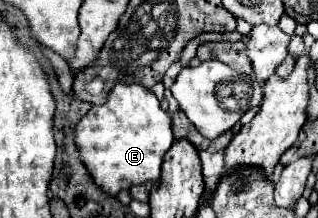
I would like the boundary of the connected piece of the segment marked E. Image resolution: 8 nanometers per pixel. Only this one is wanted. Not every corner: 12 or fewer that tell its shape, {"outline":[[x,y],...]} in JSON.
{"outline":[[117,83],[75,125],[107,195],[157,181],[171,117],[141,85]]}

